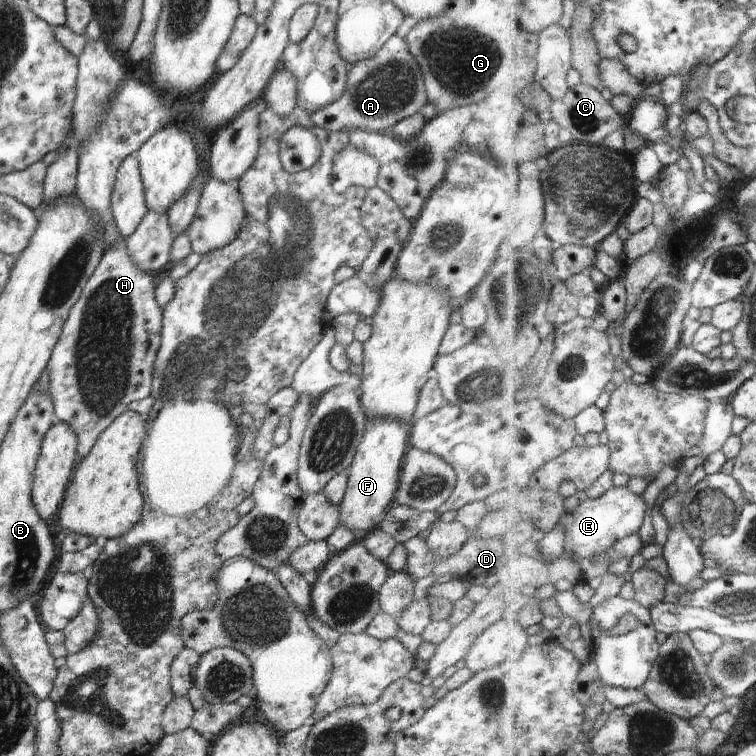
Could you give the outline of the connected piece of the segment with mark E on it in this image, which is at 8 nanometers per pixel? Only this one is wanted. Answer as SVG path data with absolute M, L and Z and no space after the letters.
M612 487L600 498L588 498L573 510L565 512L561 523L565 528L565 543L570 560L581 565L584 581L608 574L608 564L601 556L619 540L640 532L644 518L648 516L648 506L642 494L634 494L626 487Z

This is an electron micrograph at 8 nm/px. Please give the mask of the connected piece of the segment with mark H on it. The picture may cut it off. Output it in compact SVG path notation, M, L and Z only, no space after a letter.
M121 236L121 240L113 247L104 252L101 261L98 263L96 270L92 273L92 276L87 280L87 283L82 289L80 298L76 301L76 304L69 310L67 319L65 320L62 334L53 348L50 360L47 367L51 374L51 388L50 395L53 402L53 411L56 418L60 423L68 424L68 426L76 433L77 438L77 463L80 462L89 452L90 449L96 444L98 437L109 424L114 422L118 415L129 410L128 405L134 401L145 399L151 396L152 387L151 380L153 379L153 370L155 369L155 362L157 359L157 352L161 347L161 330L163 310L158 306L155 299L155 285L157 276L141 271L128 256L126 238Z

